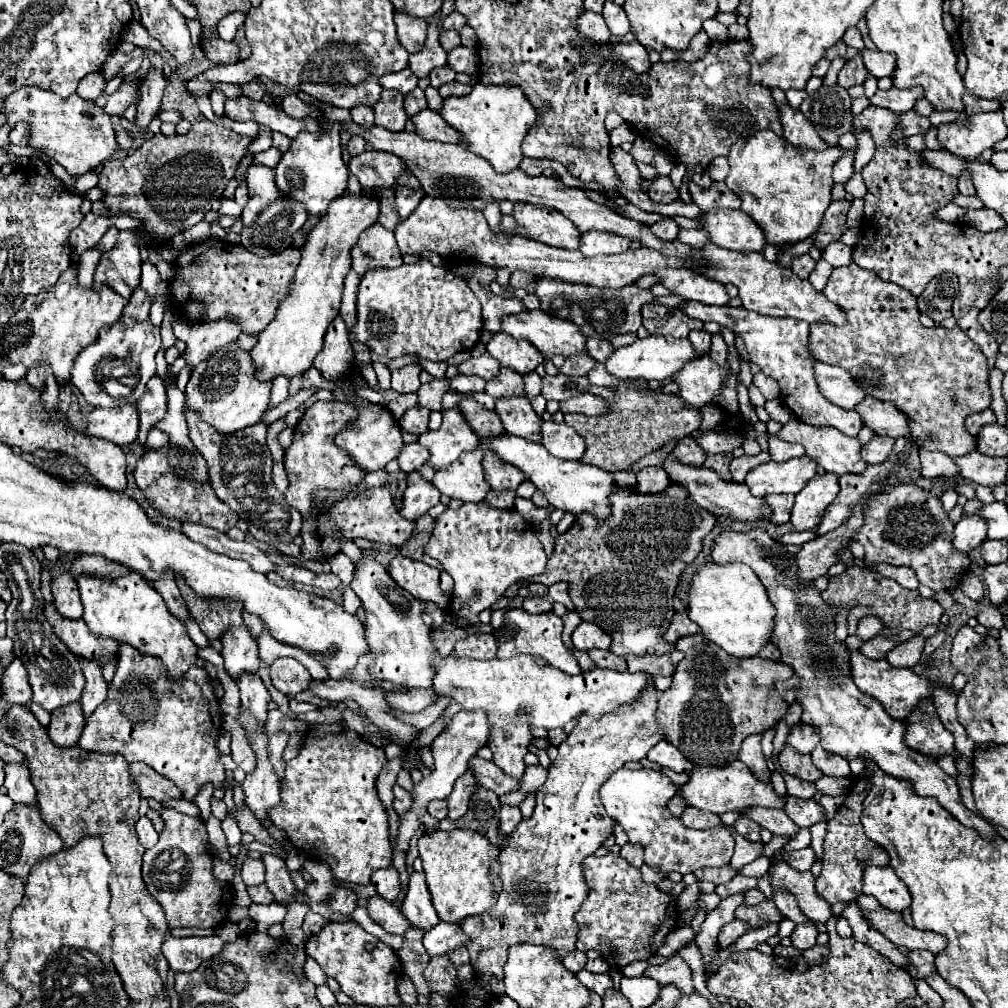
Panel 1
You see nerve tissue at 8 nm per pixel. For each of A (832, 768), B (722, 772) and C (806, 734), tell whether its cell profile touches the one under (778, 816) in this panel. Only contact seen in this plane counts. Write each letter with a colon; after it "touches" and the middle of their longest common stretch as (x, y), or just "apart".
A: apart
B: touches (762, 807)
C: apart

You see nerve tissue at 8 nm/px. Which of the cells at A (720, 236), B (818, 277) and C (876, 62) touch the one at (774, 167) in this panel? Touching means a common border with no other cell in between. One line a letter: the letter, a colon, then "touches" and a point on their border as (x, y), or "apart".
A: touches (756, 223)
B: apart
C: apart

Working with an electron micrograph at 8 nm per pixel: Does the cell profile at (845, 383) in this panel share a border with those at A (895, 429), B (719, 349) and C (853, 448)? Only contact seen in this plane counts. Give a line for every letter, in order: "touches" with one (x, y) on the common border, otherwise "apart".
A: touches (860, 403)
B: apart
C: apart

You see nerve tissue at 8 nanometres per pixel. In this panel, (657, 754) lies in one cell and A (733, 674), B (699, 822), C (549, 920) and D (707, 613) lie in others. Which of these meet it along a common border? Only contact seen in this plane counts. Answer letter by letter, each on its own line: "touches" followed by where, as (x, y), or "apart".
A: touches (679, 750)
B: apart
C: touches (653, 747)
D: apart

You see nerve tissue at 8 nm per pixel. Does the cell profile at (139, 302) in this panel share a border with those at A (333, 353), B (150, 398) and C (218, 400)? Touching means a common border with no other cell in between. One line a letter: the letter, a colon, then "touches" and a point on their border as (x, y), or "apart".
A: apart
B: apart
C: apart

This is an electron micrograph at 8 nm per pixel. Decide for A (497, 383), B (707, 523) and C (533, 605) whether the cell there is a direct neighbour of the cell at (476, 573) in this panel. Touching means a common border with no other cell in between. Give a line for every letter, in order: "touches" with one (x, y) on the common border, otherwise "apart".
A: apart
B: touches (542, 572)
C: apart

